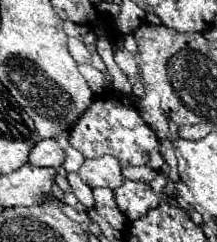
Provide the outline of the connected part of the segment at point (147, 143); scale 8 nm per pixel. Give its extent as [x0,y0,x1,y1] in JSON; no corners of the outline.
[66,97,164,169]

